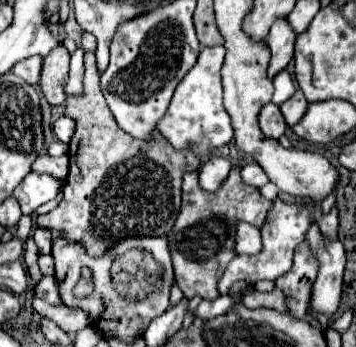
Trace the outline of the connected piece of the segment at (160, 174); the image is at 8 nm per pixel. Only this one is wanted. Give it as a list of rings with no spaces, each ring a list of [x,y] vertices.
[[[85,54],[83,94],[81,94],[81,96],[71,96],[71,98],[65,102],[65,116],[69,116],[71,120],[75,120],[75,134],[73,134],[73,138],[71,138],[71,142],[69,142],[69,164],[71,164],[71,168],[69,168],[67,184],[65,184],[65,188],[63,188],[63,198],[61,198],[59,206],[53,208],[53,210],[47,212],[47,214],[37,216],[37,220],[35,220],[37,228],[55,230],[55,232],[59,232],[63,238],[67,238],[67,242],[79,242],[79,244],[85,248],[85,252],[87,252],[89,256],[93,256],[93,258],[103,256],[105,252],[109,252],[109,250],[111,250],[119,240],[123,240],[123,238],[131,238],[131,236],[165,236],[165,234],[173,228],[173,222],[175,222],[175,218],[177,218],[177,214],[179,214],[179,204],[181,204],[181,180],[183,180],[183,174],[185,174],[185,172],[195,172],[195,170],[199,170],[201,160],[195,158],[195,154],[191,154],[191,152],[173,150],[173,146],[171,146],[159,132],[155,132],[155,136],[161,138],[159,142],[139,142],[139,140],[131,138],[129,134],[125,134],[123,130],[119,130],[119,126],[117,126],[117,122],[115,122],[115,118],[113,118],[113,114],[111,114],[111,110],[109,110],[109,106],[107,106],[103,94],[101,94],[99,74],[97,74],[97,64],[95,64],[95,54]]]

